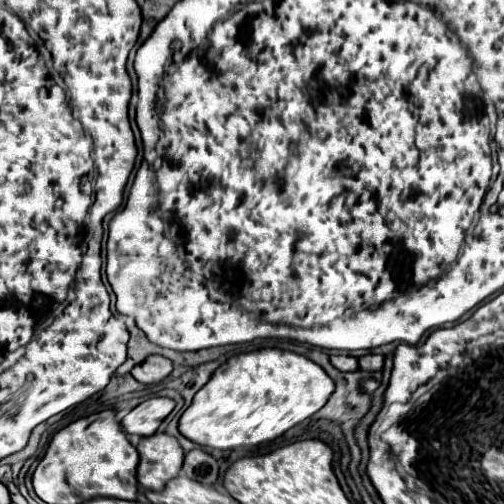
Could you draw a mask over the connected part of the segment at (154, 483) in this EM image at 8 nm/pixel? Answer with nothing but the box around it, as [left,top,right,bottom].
[138,432,184,490]

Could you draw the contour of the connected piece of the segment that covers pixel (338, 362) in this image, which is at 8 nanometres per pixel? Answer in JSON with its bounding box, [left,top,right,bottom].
[330,356,358,372]

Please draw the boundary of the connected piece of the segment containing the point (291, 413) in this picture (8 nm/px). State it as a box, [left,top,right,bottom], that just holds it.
[178,348,332,450]

